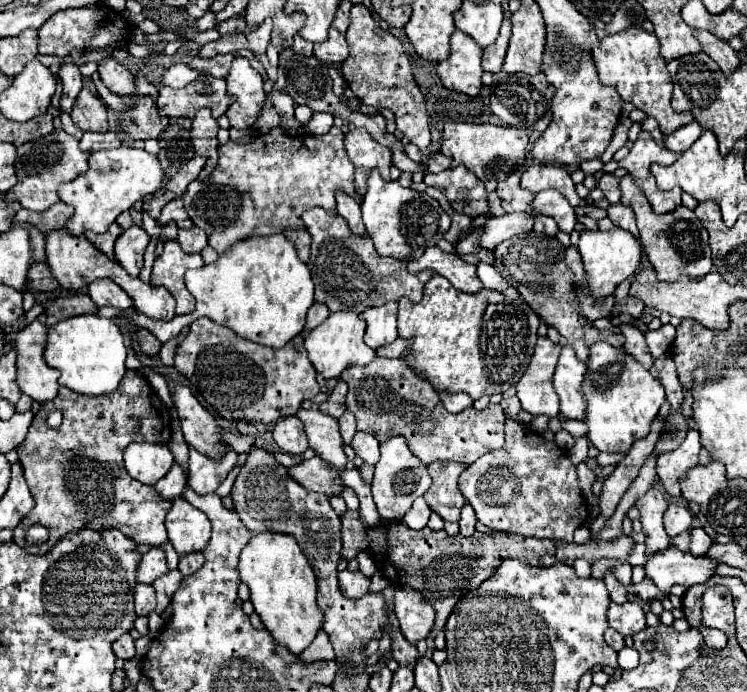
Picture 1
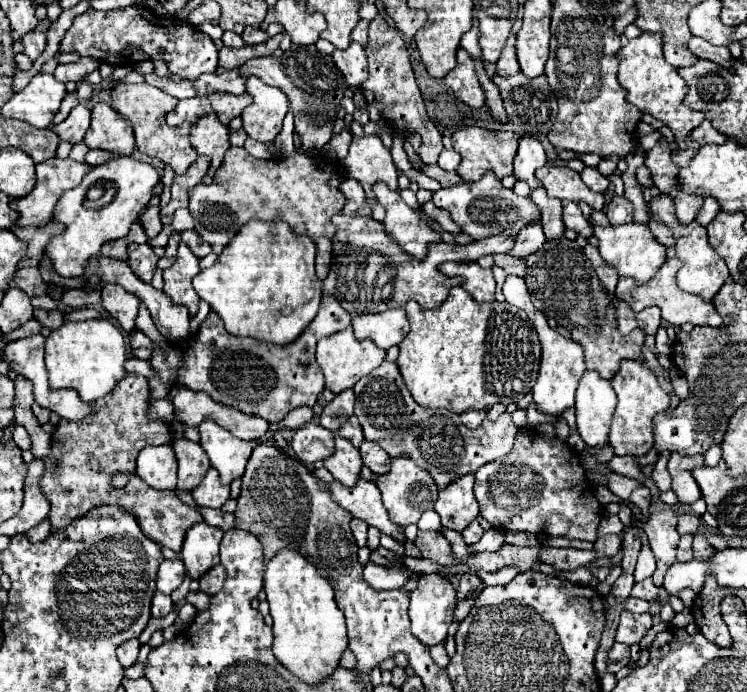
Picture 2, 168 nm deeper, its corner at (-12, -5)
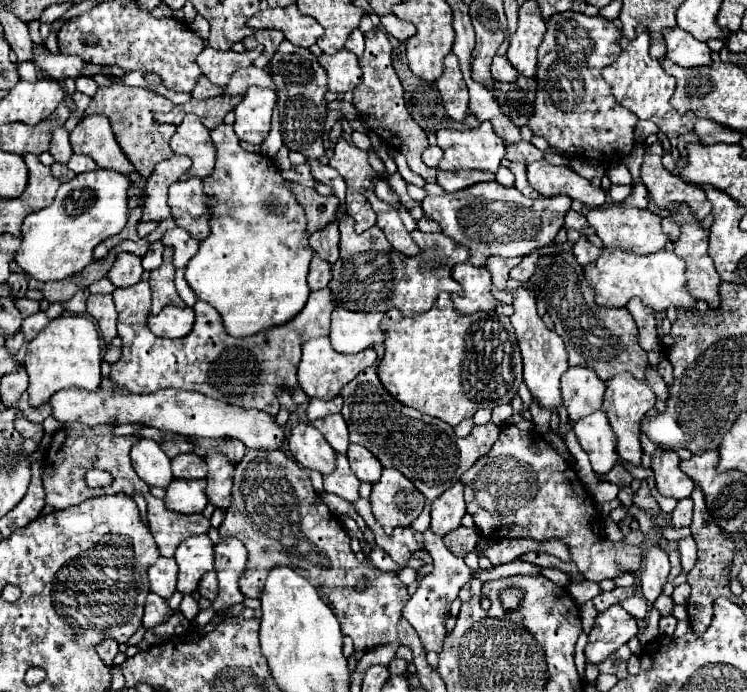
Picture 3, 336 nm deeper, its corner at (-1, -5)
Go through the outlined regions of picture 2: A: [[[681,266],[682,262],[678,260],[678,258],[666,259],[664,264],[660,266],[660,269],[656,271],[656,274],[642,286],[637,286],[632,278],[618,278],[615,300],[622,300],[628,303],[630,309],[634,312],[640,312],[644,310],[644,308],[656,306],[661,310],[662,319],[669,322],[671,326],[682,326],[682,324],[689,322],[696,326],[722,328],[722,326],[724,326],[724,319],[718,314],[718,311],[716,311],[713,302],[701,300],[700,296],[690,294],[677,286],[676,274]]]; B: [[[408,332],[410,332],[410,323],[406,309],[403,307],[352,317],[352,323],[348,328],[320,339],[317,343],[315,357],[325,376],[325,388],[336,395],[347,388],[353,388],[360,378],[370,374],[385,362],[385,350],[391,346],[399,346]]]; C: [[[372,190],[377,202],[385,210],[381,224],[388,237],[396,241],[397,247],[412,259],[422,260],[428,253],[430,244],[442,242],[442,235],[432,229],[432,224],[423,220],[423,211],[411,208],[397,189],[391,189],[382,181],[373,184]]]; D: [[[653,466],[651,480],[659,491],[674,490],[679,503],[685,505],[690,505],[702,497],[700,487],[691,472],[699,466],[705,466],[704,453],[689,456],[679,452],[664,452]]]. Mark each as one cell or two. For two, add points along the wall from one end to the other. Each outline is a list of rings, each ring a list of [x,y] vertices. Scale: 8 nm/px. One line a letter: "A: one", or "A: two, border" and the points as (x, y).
A: one
B: two, border (351, 325), (353, 333), (358, 338), (368, 338), (378, 348), (384, 350)
C: one
D: two, border (671, 453), (666, 465), (667, 472), (671, 478), (671, 488)

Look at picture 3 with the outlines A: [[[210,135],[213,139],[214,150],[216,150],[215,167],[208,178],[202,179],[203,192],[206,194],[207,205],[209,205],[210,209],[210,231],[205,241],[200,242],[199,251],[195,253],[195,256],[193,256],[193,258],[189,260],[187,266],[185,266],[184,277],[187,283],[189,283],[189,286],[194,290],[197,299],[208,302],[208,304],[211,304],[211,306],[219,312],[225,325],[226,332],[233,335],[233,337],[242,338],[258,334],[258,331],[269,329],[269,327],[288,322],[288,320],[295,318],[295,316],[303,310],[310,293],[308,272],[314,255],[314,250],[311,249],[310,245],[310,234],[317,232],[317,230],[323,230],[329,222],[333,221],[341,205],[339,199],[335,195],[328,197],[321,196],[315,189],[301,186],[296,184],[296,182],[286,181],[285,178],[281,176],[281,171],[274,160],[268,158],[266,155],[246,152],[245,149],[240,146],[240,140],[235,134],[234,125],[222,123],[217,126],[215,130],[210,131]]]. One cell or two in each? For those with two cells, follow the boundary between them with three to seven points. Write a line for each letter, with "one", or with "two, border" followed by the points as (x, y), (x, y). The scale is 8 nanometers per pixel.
A: two, border (286, 181), (286, 185), (303, 209), (306, 217), (306, 230), (309, 234)

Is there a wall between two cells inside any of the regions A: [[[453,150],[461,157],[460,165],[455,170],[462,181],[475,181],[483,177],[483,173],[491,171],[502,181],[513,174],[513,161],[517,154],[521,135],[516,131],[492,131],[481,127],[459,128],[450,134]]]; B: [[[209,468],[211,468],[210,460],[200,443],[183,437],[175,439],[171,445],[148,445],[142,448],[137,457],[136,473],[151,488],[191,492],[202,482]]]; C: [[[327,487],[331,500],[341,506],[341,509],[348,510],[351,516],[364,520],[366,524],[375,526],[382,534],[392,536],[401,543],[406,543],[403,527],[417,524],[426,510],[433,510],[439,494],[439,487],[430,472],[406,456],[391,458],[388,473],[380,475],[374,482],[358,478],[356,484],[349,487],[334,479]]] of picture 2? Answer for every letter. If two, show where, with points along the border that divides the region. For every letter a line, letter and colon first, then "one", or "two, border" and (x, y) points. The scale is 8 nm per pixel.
A: one
B: two, border (171, 445), (177, 463), (176, 488)
C: two, border (374, 482), (380, 492), (383, 508), (387, 512), (387, 516), (393, 523), (402, 527)

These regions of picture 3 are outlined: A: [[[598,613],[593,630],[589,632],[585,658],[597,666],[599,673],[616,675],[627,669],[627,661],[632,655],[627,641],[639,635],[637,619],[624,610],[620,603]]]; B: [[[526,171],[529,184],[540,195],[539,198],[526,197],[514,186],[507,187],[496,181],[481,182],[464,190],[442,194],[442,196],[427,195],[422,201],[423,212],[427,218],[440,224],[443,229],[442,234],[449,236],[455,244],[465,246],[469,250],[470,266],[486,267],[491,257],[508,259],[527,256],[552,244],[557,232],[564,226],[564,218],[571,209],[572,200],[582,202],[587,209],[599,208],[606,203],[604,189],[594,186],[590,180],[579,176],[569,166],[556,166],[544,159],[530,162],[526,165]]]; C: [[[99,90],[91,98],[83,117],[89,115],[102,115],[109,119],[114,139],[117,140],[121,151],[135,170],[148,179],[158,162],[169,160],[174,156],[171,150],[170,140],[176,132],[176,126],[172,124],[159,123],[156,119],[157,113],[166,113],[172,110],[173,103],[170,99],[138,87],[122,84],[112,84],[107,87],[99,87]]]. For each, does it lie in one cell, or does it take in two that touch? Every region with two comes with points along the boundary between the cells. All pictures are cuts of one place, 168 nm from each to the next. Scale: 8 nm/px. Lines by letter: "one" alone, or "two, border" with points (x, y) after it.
A: two, border (626, 644), (617, 647), (603, 661), (596, 665)
B: two, border (540, 196), (565, 194), (572, 199)
C: one

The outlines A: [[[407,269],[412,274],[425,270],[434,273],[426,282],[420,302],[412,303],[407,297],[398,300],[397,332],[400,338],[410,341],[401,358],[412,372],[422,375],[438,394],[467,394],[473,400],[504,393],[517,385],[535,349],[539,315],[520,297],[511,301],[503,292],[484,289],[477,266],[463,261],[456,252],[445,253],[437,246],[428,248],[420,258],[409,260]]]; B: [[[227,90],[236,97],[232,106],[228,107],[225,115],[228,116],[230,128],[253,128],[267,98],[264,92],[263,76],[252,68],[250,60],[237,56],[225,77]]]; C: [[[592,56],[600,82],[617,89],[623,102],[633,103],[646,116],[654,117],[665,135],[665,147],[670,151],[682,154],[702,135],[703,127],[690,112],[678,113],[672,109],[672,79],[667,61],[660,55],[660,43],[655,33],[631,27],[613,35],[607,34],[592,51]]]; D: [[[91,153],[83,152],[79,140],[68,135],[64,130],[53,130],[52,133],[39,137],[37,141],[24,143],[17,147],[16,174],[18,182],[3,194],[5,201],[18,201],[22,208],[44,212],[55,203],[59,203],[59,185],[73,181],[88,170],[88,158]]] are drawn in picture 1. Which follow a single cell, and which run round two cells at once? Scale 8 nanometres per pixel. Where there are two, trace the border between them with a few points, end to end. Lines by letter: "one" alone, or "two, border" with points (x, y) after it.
A: two, border (434, 273), (441, 274), (453, 286), (463, 292), (471, 293), (483, 288)
B: one
C: two, border (693, 120), (682, 124), (665, 135)
D: one

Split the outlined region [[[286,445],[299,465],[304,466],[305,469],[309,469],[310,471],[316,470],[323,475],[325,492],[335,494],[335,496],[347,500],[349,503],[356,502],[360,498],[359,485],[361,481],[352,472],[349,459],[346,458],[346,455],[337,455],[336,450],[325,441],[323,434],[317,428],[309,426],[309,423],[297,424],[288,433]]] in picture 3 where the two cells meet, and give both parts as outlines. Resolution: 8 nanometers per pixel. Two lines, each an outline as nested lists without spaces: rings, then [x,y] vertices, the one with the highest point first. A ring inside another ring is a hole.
[[[300,423],[291,429],[286,445],[294,459],[305,469],[326,475],[332,474],[336,468],[336,450],[325,441],[323,434],[314,426],[309,426],[309,423]]]
[[[337,455],[336,468],[332,474],[323,475],[324,491],[335,494],[343,500],[352,503],[356,502],[359,496],[361,481],[352,472],[349,459],[346,455]]]

